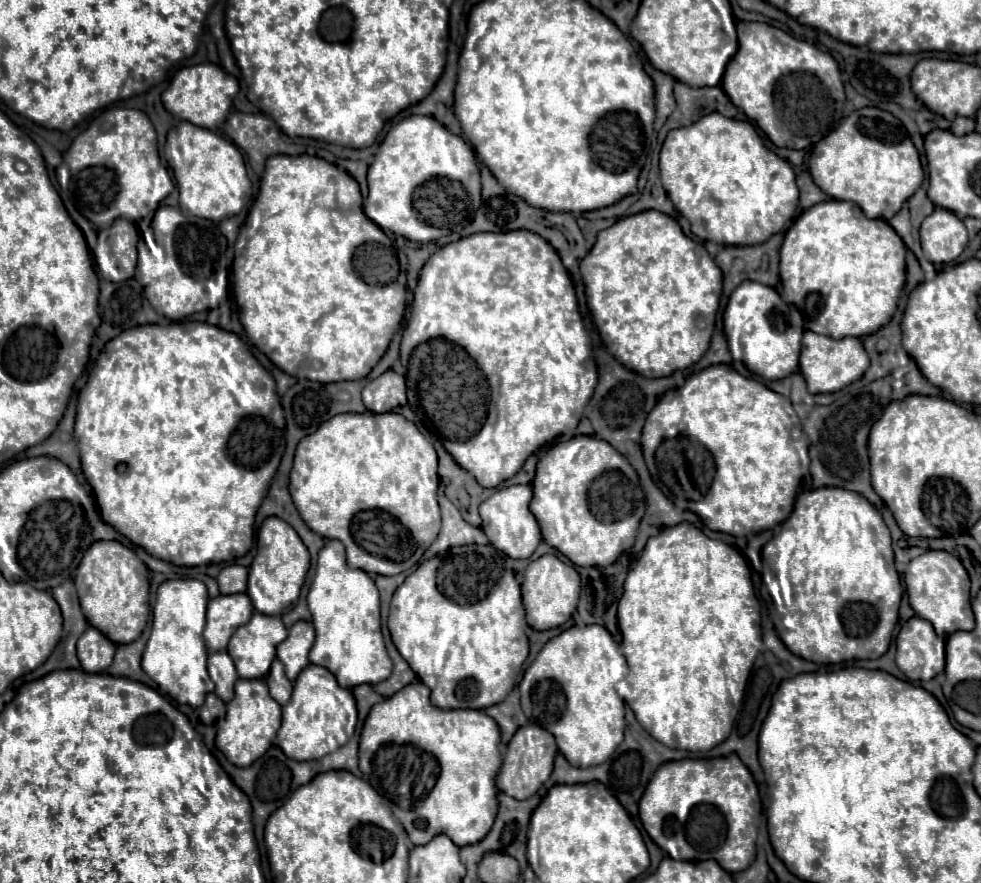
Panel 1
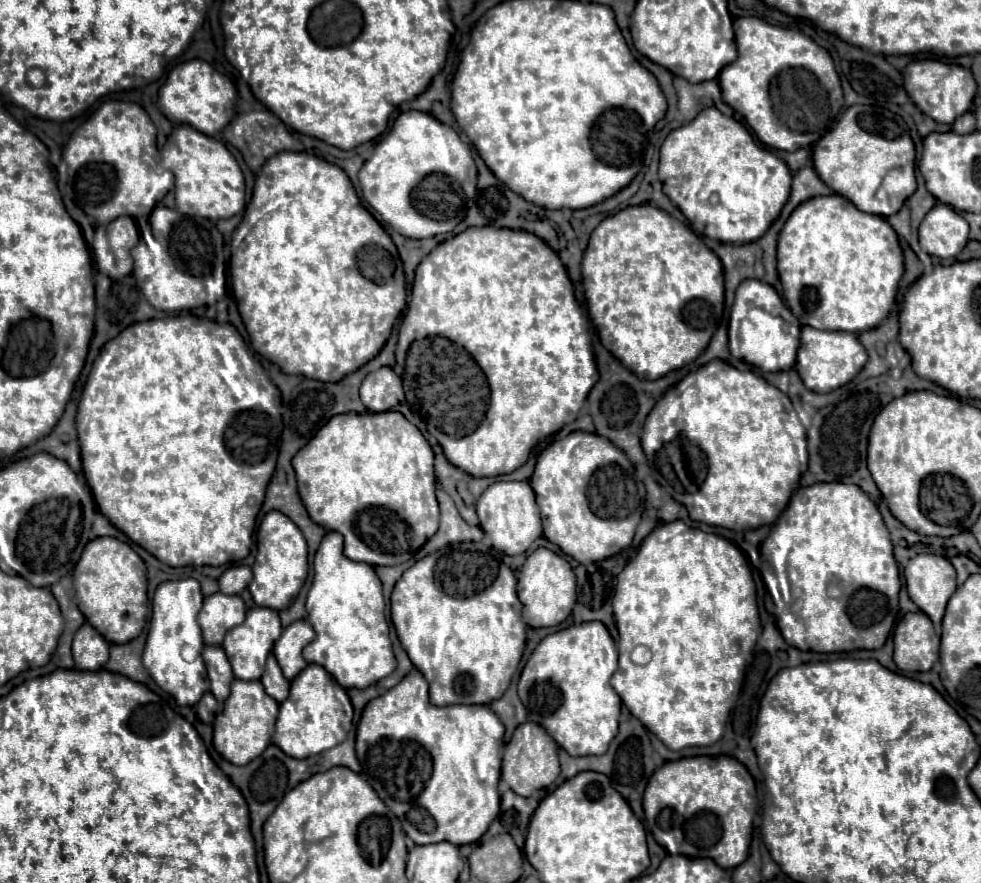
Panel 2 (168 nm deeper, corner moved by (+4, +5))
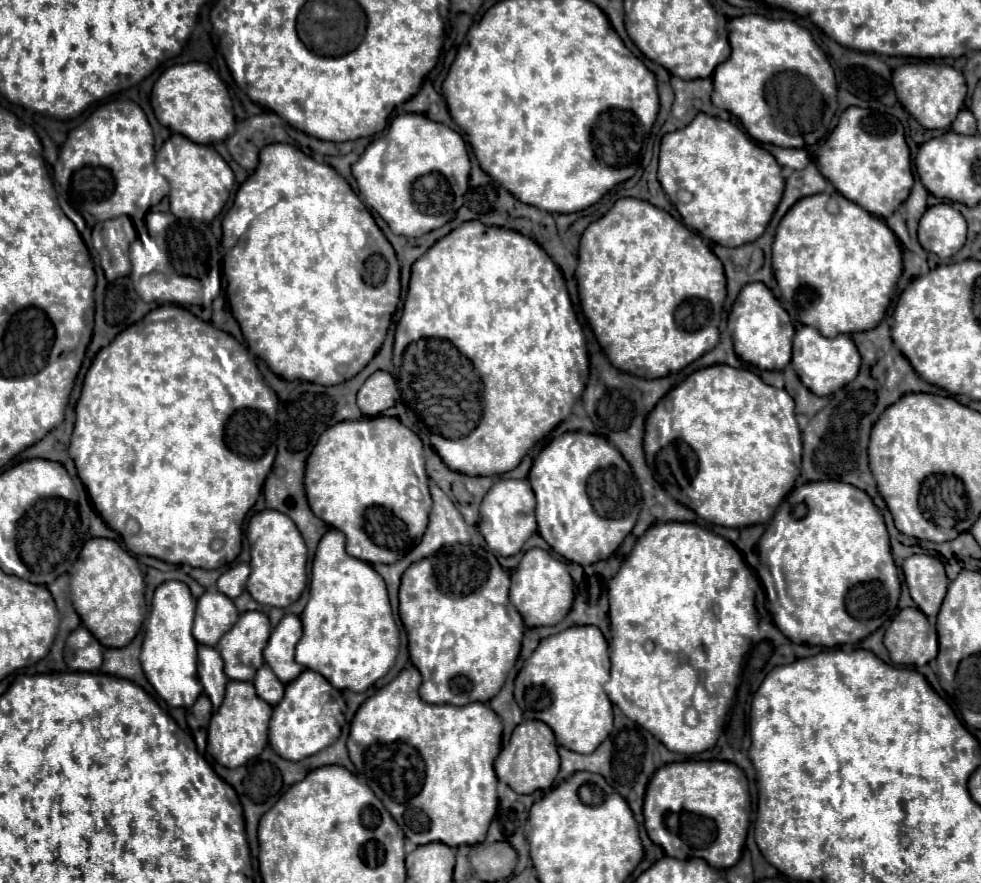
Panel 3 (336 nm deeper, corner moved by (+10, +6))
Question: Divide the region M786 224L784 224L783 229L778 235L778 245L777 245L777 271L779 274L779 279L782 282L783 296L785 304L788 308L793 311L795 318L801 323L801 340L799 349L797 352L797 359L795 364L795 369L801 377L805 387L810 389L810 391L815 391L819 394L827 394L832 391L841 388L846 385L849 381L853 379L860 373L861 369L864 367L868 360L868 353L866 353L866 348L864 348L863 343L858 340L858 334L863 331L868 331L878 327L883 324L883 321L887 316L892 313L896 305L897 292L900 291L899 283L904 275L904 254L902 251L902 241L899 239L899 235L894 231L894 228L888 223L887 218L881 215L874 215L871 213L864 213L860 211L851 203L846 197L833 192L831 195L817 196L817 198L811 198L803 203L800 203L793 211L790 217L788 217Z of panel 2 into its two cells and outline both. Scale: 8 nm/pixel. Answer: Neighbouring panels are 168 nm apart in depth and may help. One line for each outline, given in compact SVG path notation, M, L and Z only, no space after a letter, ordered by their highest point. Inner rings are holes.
M833 192L800 203L778 235L777 271L782 282L785 304L801 326L825 331L860 334L883 324L896 305L899 283L904 275L902 241L887 218L864 213L846 197Z
M801 326L801 340L795 369L805 387L815 393L827 394L853 381L868 360L866 348L858 339L855 333Z

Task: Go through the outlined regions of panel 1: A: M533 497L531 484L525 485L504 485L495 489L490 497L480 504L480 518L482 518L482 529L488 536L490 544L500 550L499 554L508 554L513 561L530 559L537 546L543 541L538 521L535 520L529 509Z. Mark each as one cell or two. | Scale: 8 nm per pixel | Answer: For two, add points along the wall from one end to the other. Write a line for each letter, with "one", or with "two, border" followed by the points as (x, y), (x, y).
A: one

